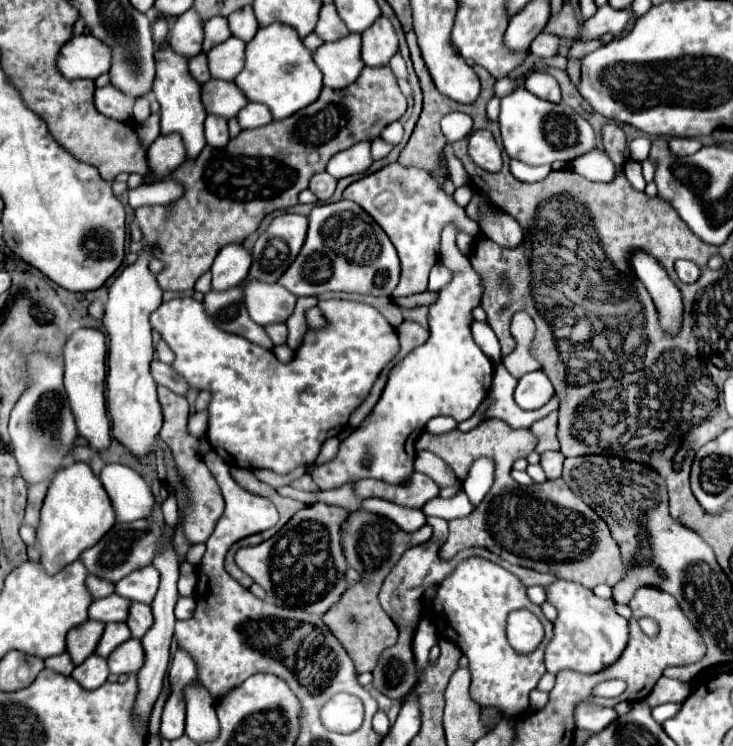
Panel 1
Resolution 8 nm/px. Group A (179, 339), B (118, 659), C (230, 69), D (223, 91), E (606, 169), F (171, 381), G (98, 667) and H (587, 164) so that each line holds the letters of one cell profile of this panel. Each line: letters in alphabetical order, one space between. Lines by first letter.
A
B
C
D
E H
F
G

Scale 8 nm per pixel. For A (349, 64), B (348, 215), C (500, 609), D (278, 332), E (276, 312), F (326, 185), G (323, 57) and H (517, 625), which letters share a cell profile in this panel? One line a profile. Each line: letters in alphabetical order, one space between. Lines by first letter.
A G
B
C
D
E
F
H

